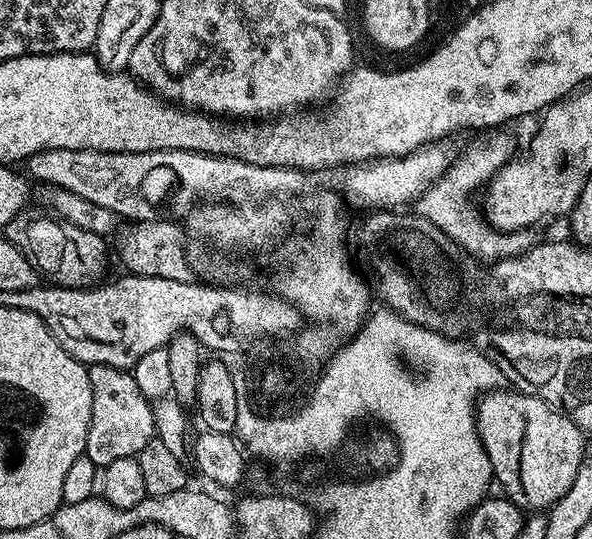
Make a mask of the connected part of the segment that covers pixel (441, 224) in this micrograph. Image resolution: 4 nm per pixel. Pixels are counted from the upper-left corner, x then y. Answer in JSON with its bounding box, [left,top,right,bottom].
[414,130,534,262]

